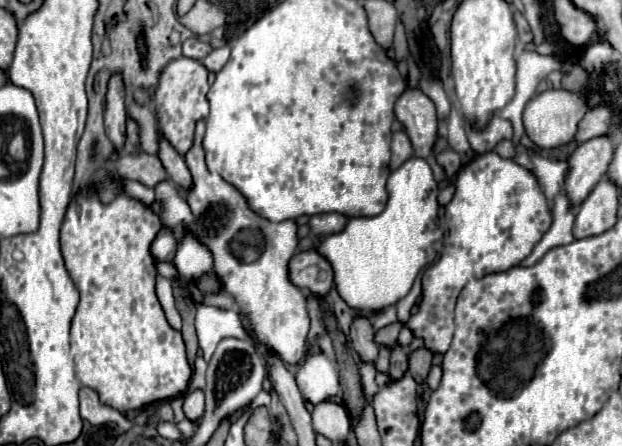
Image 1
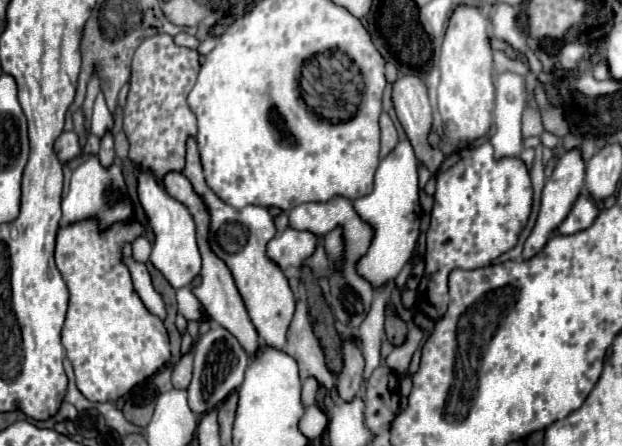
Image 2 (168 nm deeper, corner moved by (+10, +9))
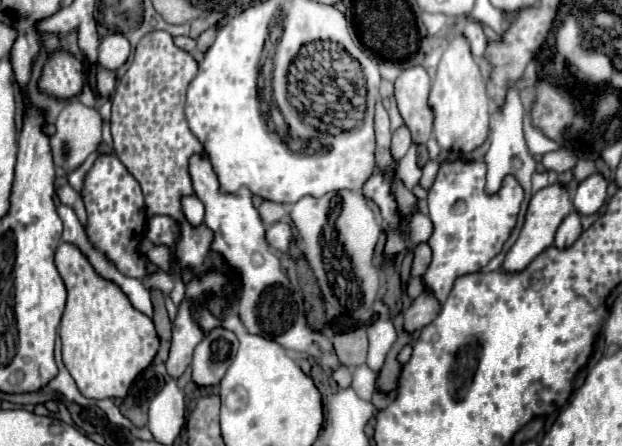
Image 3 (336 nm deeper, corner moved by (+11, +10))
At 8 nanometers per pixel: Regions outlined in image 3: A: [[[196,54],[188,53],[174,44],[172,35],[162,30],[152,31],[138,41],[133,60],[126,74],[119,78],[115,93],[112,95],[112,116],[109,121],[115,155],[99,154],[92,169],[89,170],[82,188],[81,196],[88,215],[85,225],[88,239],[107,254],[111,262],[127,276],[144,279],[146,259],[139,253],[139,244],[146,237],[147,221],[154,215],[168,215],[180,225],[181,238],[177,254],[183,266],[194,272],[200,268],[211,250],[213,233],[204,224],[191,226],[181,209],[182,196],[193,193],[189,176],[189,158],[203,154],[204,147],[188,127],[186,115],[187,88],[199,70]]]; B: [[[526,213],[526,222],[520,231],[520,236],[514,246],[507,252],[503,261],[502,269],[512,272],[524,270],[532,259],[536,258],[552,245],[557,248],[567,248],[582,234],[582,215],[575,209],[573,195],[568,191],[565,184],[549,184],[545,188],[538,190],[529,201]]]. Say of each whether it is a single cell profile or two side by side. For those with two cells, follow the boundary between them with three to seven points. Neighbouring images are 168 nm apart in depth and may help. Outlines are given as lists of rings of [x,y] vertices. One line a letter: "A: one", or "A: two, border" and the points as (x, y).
A: two, border (115, 154), (139, 184), (144, 201), (144, 211), (148, 217)
B: two, border (574, 208), (557, 226), (554, 244)

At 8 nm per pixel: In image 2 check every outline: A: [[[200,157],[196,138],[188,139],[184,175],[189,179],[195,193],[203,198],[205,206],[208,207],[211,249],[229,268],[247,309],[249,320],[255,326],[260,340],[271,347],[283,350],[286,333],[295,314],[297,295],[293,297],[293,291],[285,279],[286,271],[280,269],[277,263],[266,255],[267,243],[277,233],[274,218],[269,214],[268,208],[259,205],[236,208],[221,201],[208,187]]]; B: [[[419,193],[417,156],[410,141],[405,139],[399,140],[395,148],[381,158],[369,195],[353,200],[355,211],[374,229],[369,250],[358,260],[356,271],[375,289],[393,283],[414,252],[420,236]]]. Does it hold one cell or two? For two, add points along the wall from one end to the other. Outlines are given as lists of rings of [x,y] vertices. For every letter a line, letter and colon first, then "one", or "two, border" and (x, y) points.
A: one
B: one

